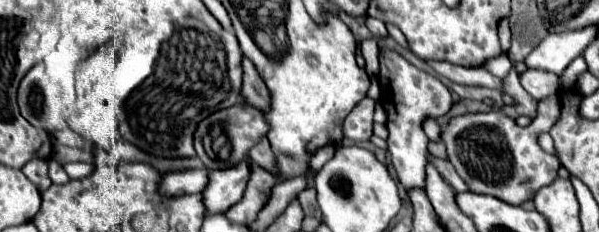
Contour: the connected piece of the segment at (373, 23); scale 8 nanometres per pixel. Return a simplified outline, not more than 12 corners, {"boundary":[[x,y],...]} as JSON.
{"boundary":[[367,17],[367,29],[373,37],[383,39],[389,35],[385,23]]}

